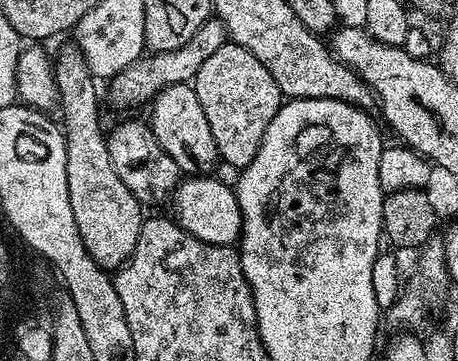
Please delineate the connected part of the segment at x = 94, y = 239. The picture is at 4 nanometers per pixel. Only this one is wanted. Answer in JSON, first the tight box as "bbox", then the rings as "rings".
{"bbox":[53,44,144,270],"rings":[[[68,44],[53,54],[55,83],[59,93],[58,109],[63,109],[61,129],[67,137],[65,168],[69,184],[69,204],[73,204],[73,220],[77,220],[77,232],[99,266],[113,270],[130,258],[136,247],[140,225],[144,220],[142,203],[113,168],[105,137],[105,128],[99,123],[99,90],[85,56],[78,46]]]}

